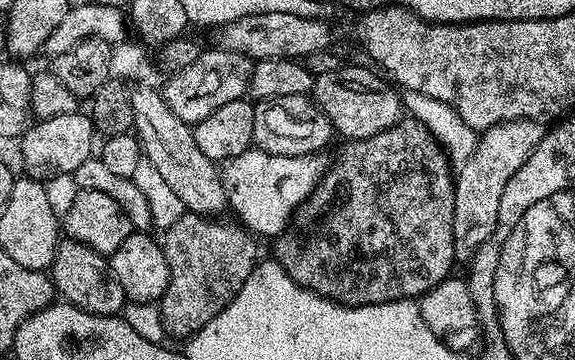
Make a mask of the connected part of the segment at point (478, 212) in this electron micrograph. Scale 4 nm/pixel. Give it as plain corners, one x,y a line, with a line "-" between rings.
503,120
502,123
485,129
479,135
474,152
468,159
461,161
454,181
454,251
457,259
469,261
475,248
496,230
500,202
504,198
504,190
508,182
524,166
524,162
538,143
544,139
548,128
542,120

